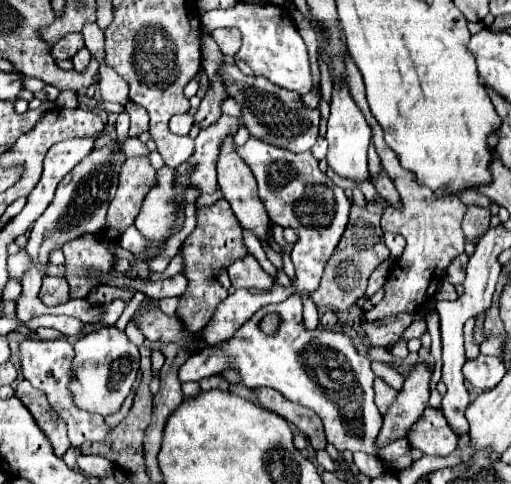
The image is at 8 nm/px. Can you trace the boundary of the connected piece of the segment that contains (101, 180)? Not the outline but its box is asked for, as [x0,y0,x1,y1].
[17,143,125,321]

